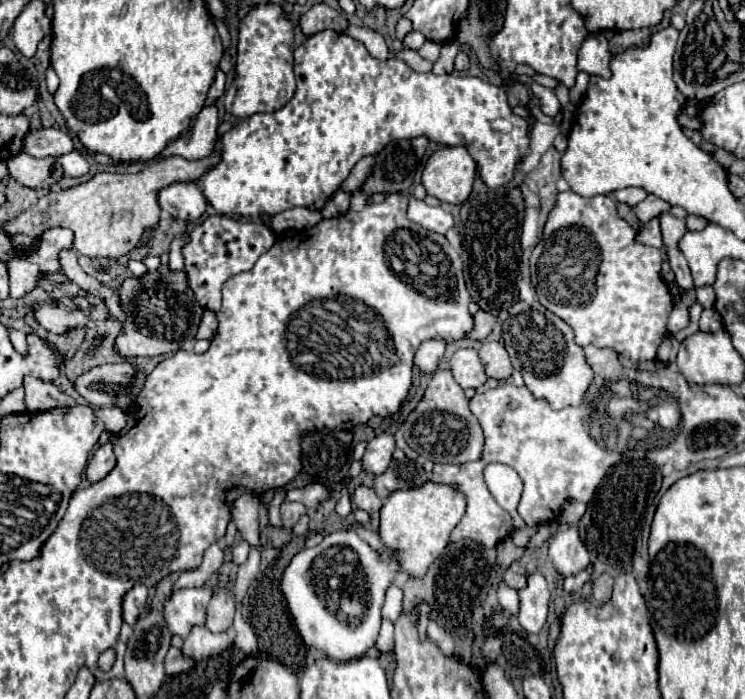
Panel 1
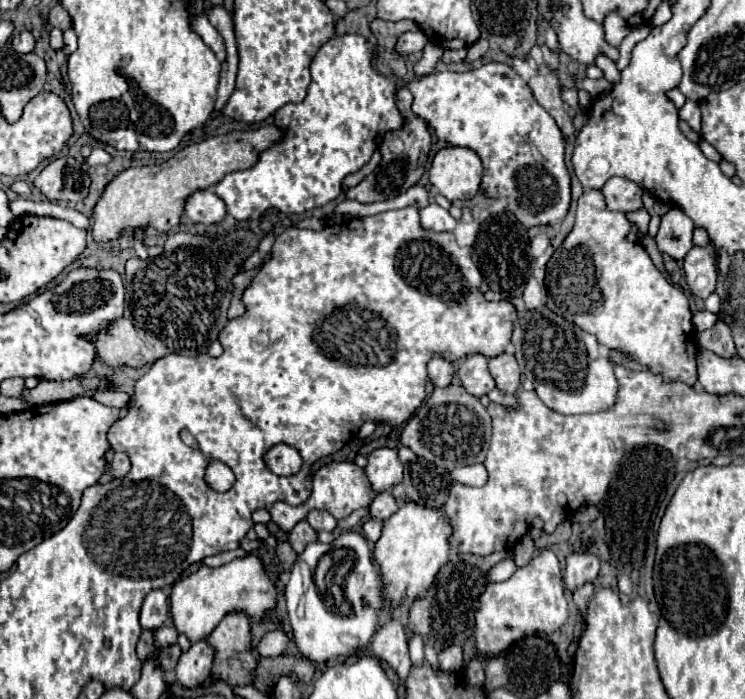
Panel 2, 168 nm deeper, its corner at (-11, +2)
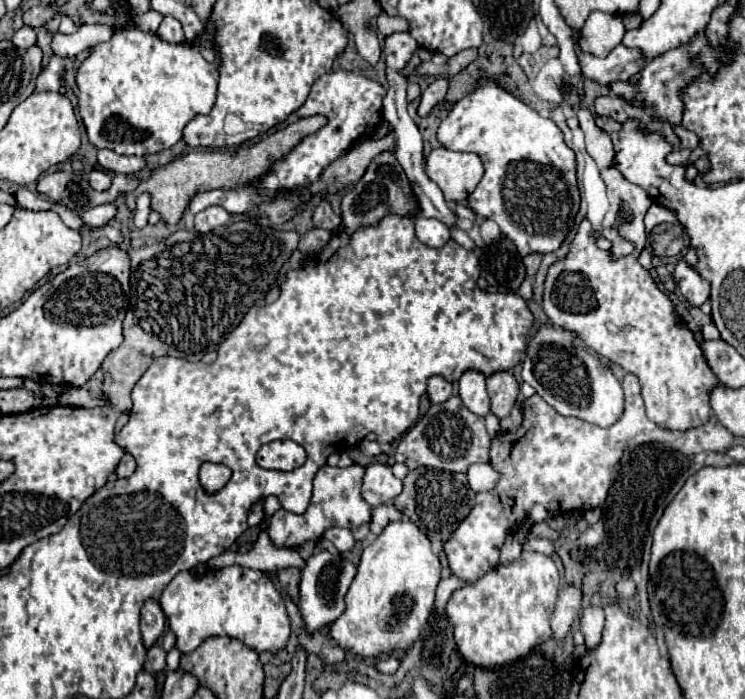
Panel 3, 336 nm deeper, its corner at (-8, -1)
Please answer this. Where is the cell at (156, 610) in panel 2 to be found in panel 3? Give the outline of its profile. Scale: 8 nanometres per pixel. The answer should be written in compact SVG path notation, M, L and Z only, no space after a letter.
M147 599L141 609L141 637L145 647L151 647L157 643L157 639L165 631L165 613L161 611L159 601Z

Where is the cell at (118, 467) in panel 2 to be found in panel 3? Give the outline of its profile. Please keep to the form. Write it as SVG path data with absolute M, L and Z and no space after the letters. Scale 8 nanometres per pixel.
M123 455L115 469L117 477L129 477L129 475L133 475L133 471L135 471L135 459L131 455Z

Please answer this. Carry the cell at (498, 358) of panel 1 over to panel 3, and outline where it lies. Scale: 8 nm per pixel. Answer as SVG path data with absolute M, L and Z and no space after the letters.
M495 371L487 377L487 391L491 397L491 411L501 419L509 415L519 395L519 383L511 371Z

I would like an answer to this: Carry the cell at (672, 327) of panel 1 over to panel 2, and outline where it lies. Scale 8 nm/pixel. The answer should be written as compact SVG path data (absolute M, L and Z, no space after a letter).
M696 312L696 314L692 316L692 324L694 324L694 328L696 328L698 332L712 328L716 322L718 322L718 316L712 314L712 312Z

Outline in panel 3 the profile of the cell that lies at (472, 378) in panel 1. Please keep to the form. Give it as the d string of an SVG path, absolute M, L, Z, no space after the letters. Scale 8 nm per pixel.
M465 371L459 379L459 395L467 409L485 417L489 413L489 395L485 387L485 375L479 371Z

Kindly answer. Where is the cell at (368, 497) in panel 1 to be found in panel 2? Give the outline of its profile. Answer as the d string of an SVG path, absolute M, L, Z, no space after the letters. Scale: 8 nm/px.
M382 492L370 504L370 516L376 520L388 520L398 510L398 504L390 492Z

